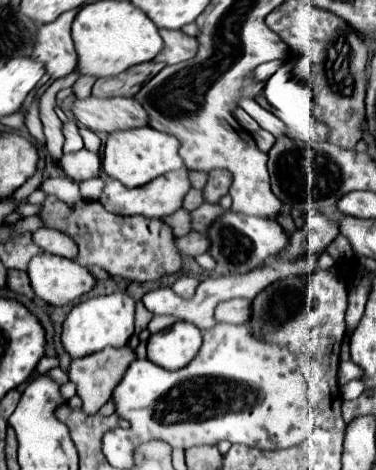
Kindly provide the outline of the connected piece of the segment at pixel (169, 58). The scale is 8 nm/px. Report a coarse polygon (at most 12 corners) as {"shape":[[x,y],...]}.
{"shape":[[159,30],[165,48],[153,62],[179,64],[197,42],[181,30]]}

